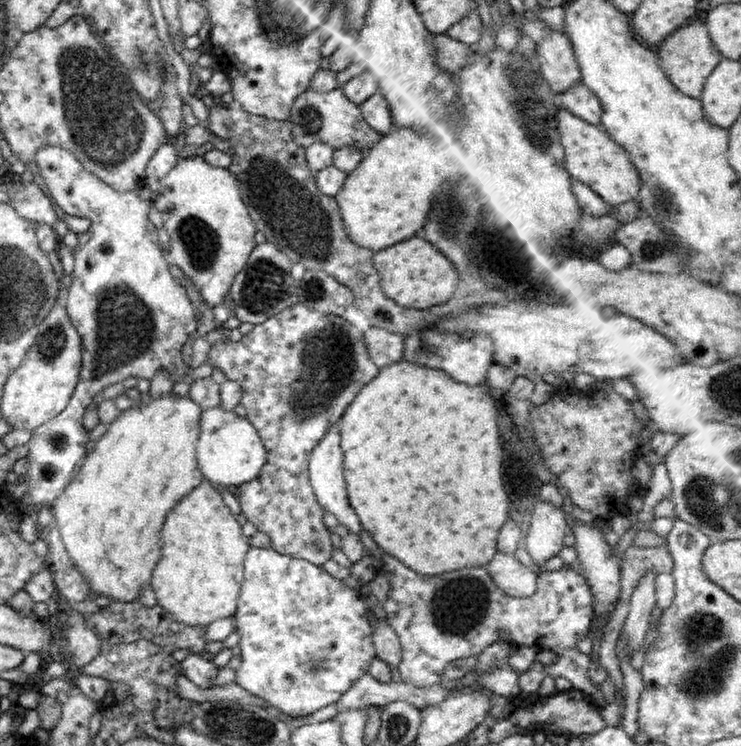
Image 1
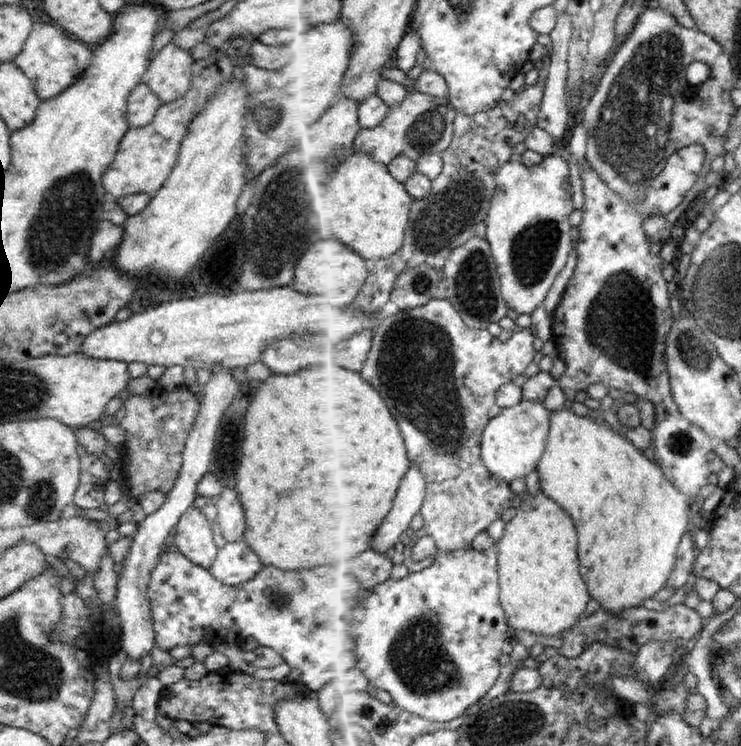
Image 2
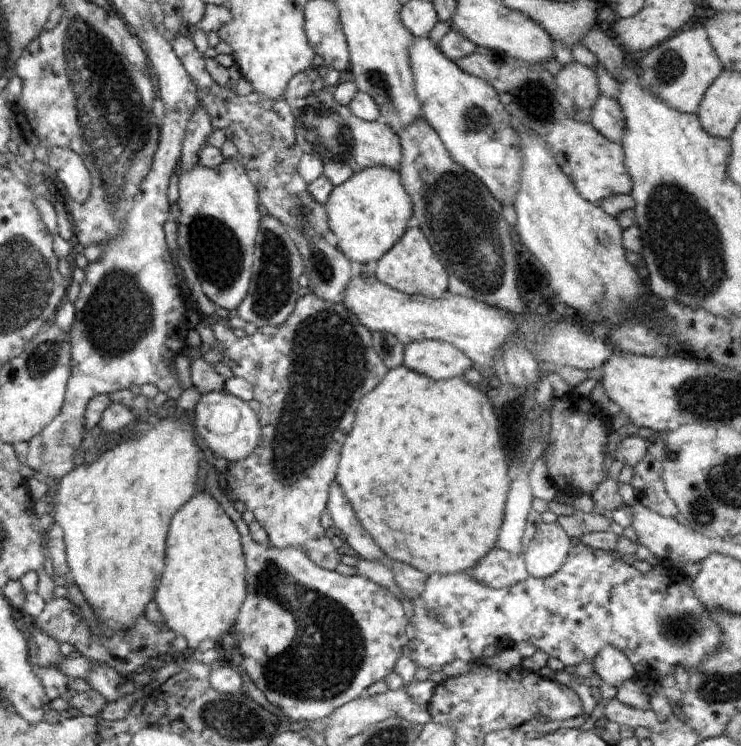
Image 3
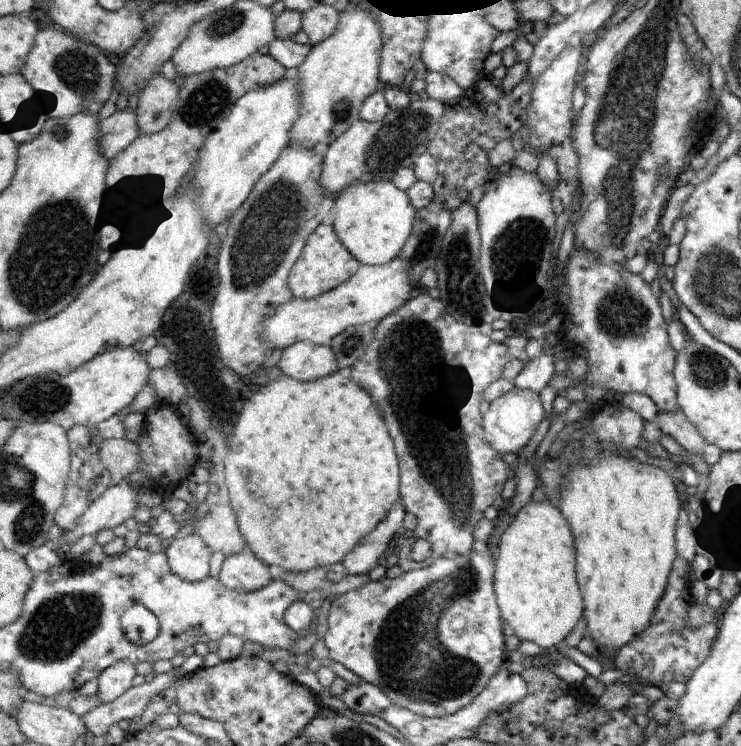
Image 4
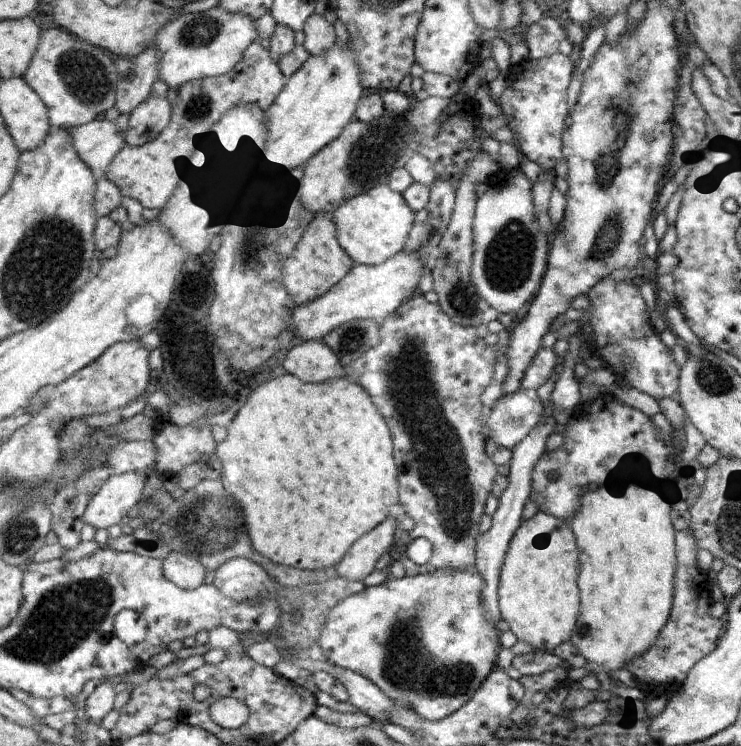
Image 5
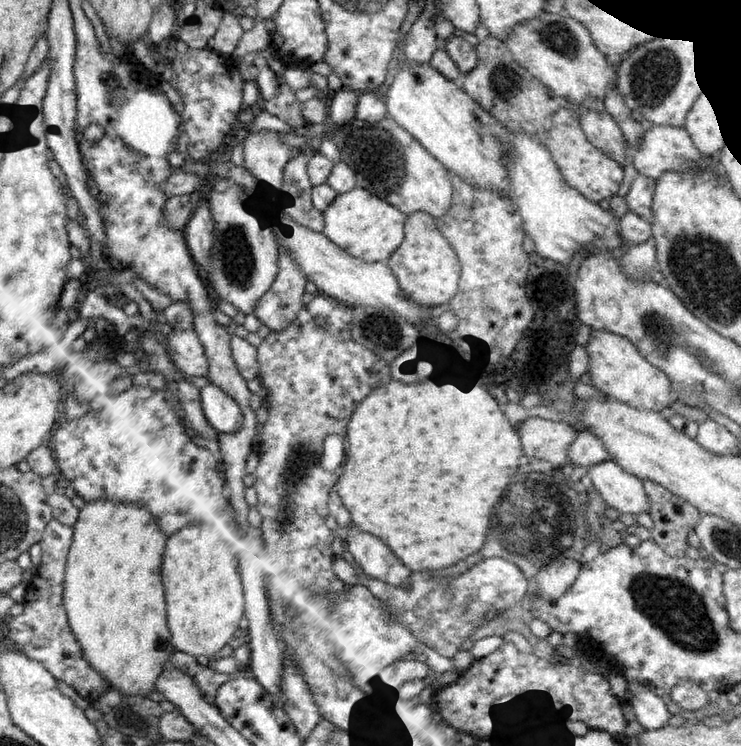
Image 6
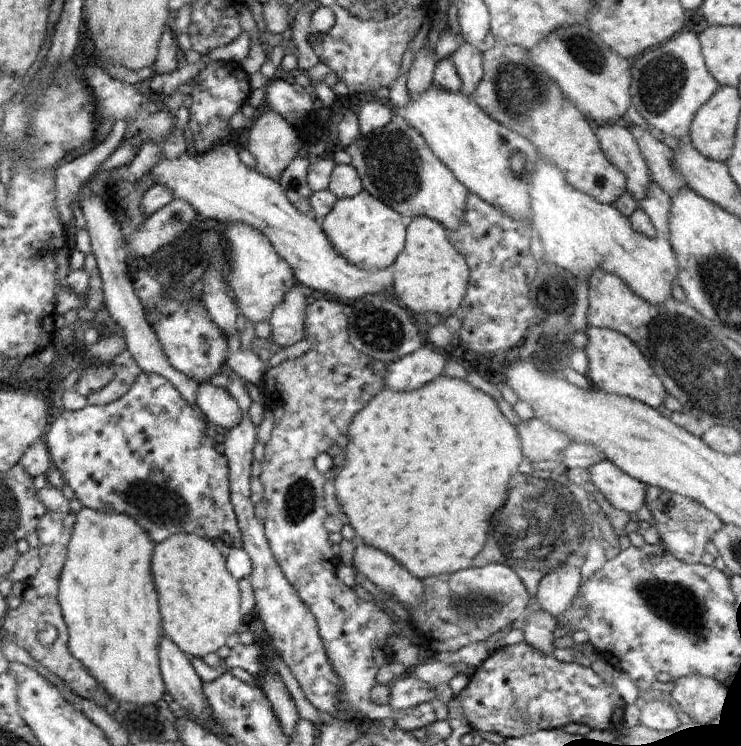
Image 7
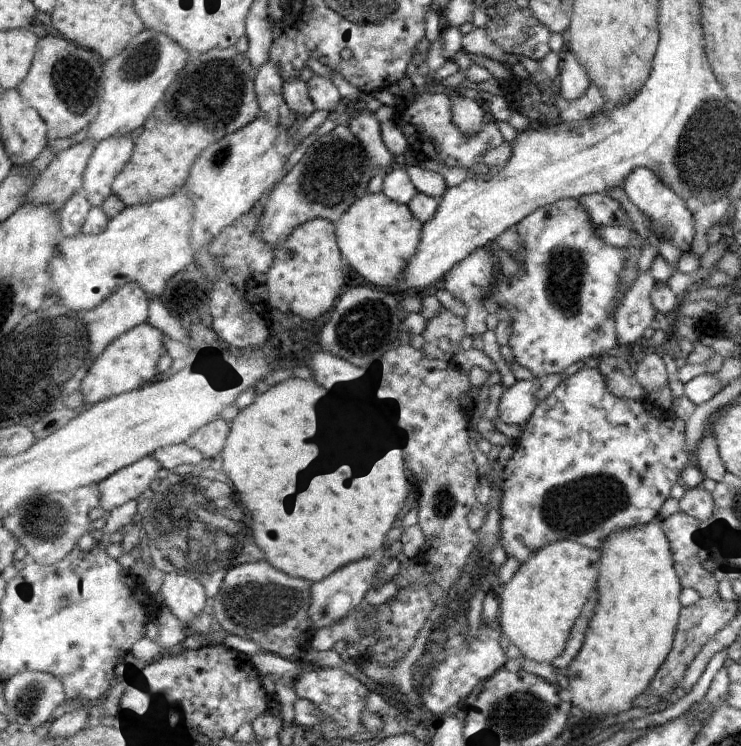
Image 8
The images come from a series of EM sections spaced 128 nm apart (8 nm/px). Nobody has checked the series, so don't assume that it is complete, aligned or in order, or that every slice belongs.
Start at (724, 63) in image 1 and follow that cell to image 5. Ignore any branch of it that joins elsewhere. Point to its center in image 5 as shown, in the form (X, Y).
(26, 120)

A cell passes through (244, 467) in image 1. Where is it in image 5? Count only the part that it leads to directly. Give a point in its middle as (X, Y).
(514, 415)

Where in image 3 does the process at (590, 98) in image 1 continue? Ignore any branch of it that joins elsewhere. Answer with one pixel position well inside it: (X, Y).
(606, 116)

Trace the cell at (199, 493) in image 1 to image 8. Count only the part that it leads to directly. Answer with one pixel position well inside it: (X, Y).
(537, 608)

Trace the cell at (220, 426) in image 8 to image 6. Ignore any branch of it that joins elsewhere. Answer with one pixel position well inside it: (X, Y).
(546, 440)

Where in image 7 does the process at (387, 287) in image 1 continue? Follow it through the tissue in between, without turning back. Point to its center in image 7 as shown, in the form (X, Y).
(430, 277)

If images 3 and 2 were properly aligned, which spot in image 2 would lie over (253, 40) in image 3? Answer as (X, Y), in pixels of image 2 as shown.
(487, 45)

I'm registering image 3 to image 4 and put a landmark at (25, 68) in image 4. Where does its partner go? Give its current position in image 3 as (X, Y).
(715, 68)

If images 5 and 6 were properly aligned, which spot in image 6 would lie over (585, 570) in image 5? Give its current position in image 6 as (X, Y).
(158, 573)

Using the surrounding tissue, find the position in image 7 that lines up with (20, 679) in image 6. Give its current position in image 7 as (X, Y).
(17, 676)

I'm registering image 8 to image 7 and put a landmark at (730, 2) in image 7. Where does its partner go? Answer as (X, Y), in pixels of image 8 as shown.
(10, 2)

